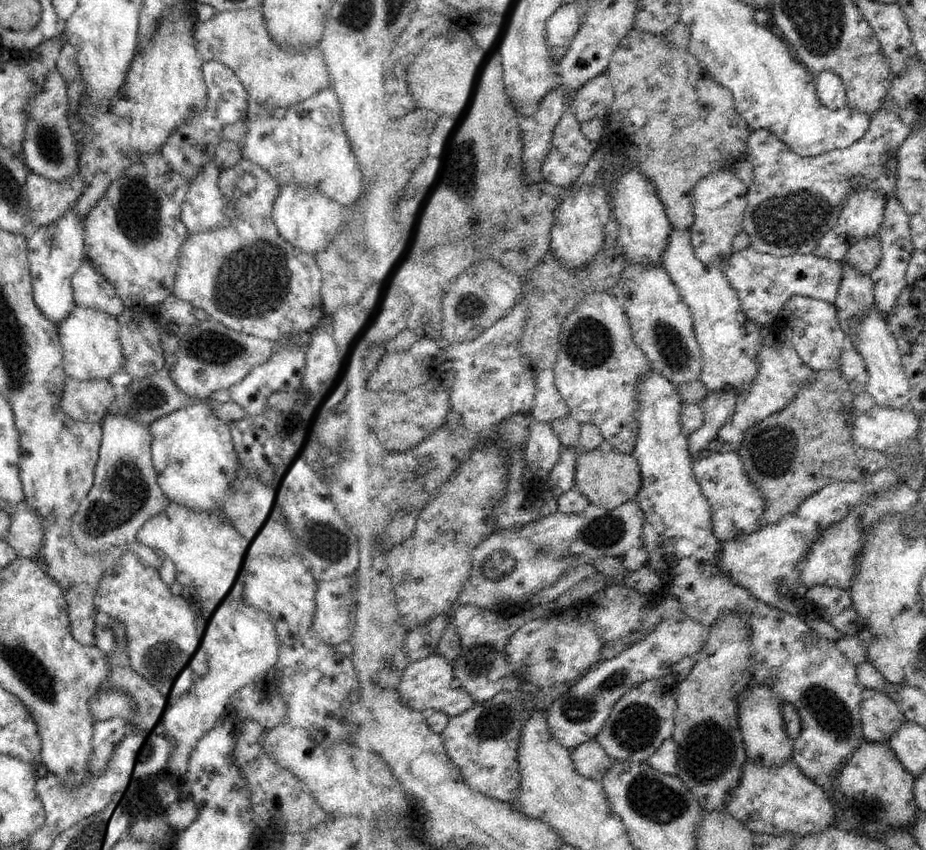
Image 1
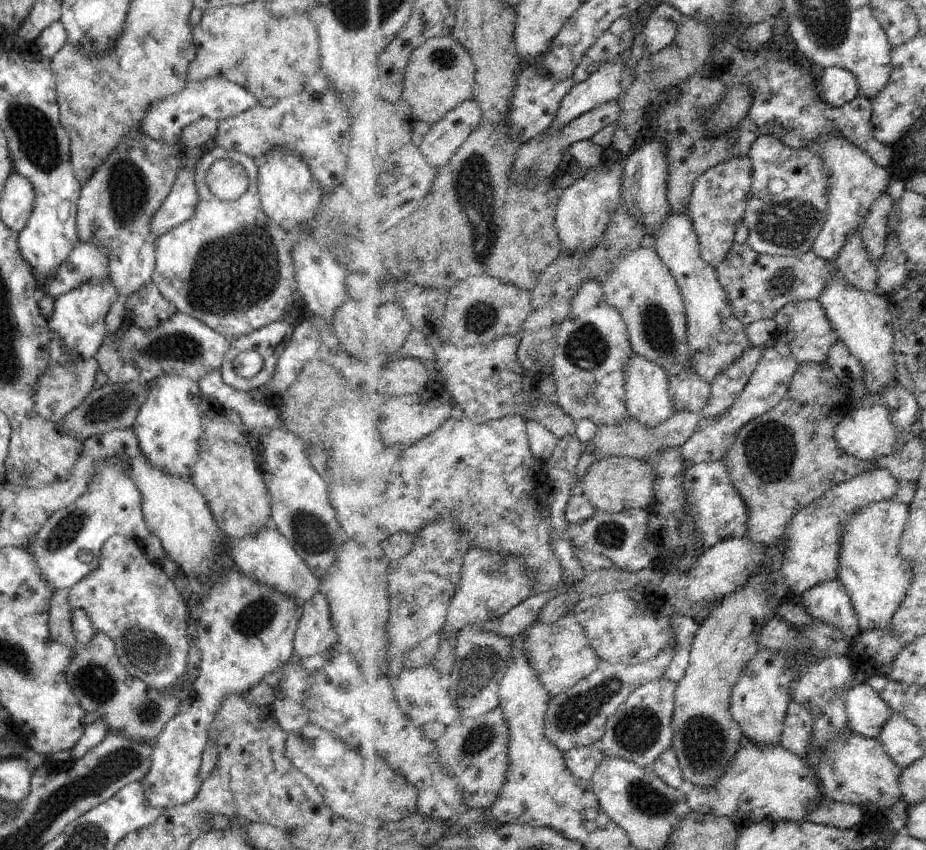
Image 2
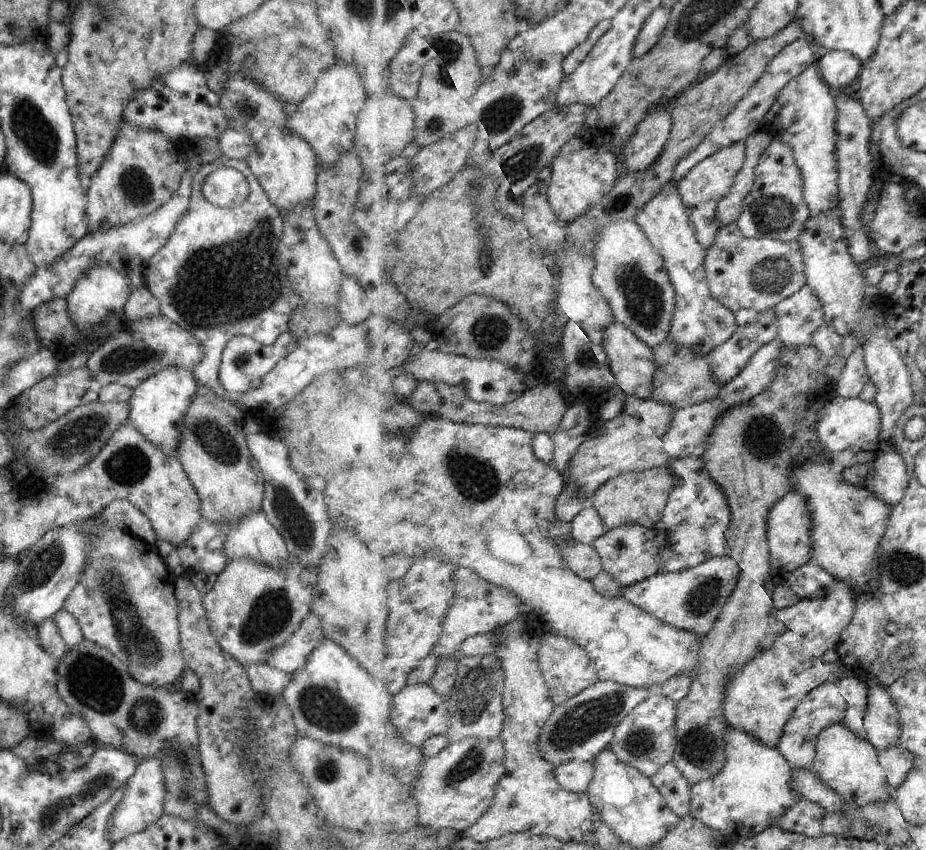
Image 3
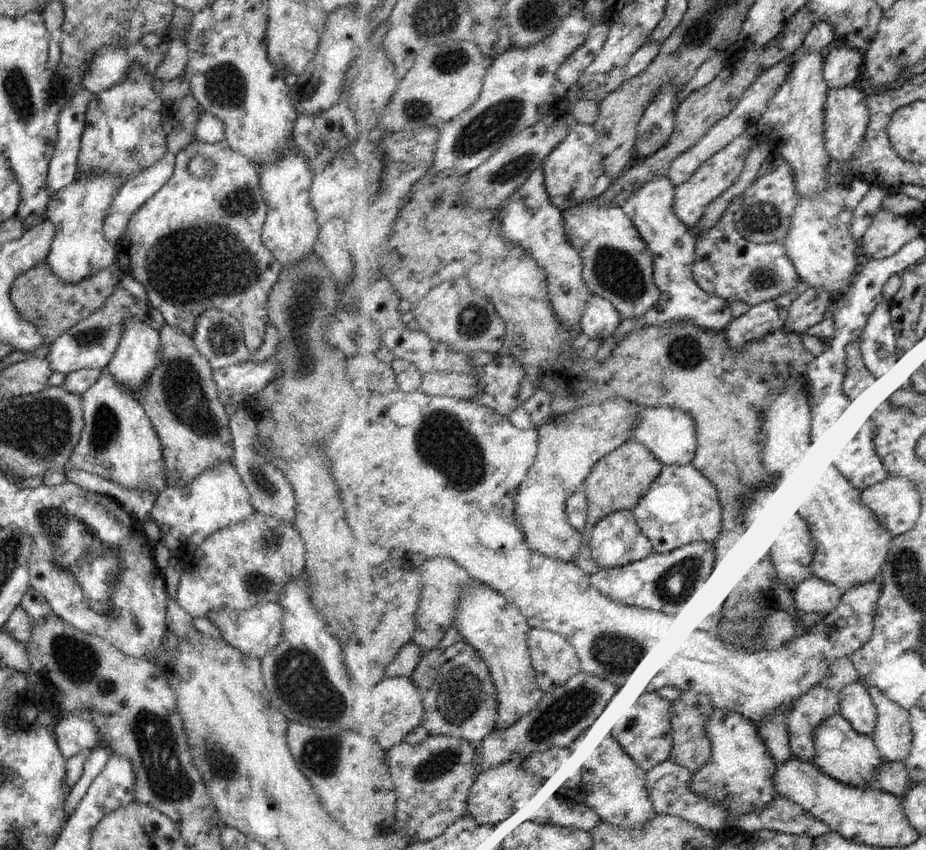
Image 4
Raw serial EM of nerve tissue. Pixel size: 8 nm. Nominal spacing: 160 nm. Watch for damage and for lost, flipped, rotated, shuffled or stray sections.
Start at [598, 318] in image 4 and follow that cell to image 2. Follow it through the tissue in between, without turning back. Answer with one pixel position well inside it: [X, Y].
[647, 384]

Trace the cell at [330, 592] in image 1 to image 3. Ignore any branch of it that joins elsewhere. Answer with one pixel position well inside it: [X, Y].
[293, 653]

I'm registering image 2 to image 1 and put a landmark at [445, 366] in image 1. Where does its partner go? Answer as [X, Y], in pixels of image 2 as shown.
[456, 372]

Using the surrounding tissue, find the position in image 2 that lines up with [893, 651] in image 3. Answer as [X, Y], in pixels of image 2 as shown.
[899, 661]

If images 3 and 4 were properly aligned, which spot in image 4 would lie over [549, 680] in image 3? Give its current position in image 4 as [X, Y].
[539, 666]

